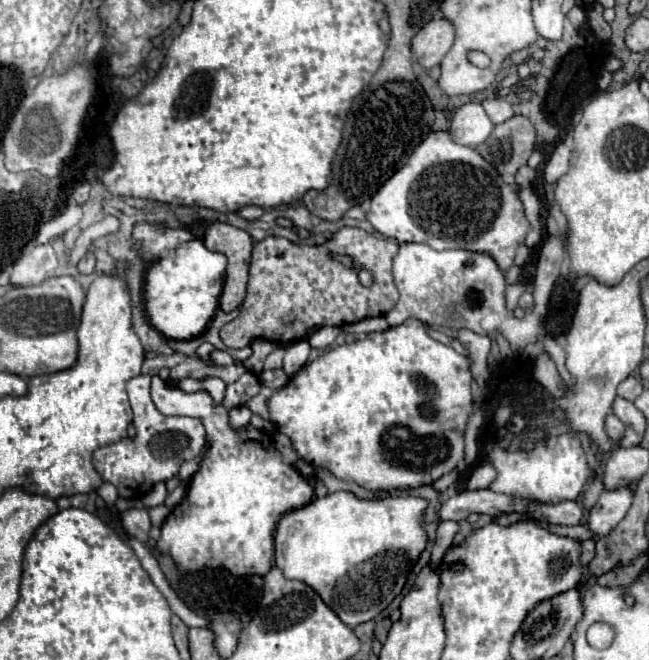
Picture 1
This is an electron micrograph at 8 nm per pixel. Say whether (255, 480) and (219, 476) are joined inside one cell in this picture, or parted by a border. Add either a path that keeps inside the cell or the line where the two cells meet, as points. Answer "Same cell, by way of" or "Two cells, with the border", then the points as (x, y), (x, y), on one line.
Same cell, by way of (237, 479)

